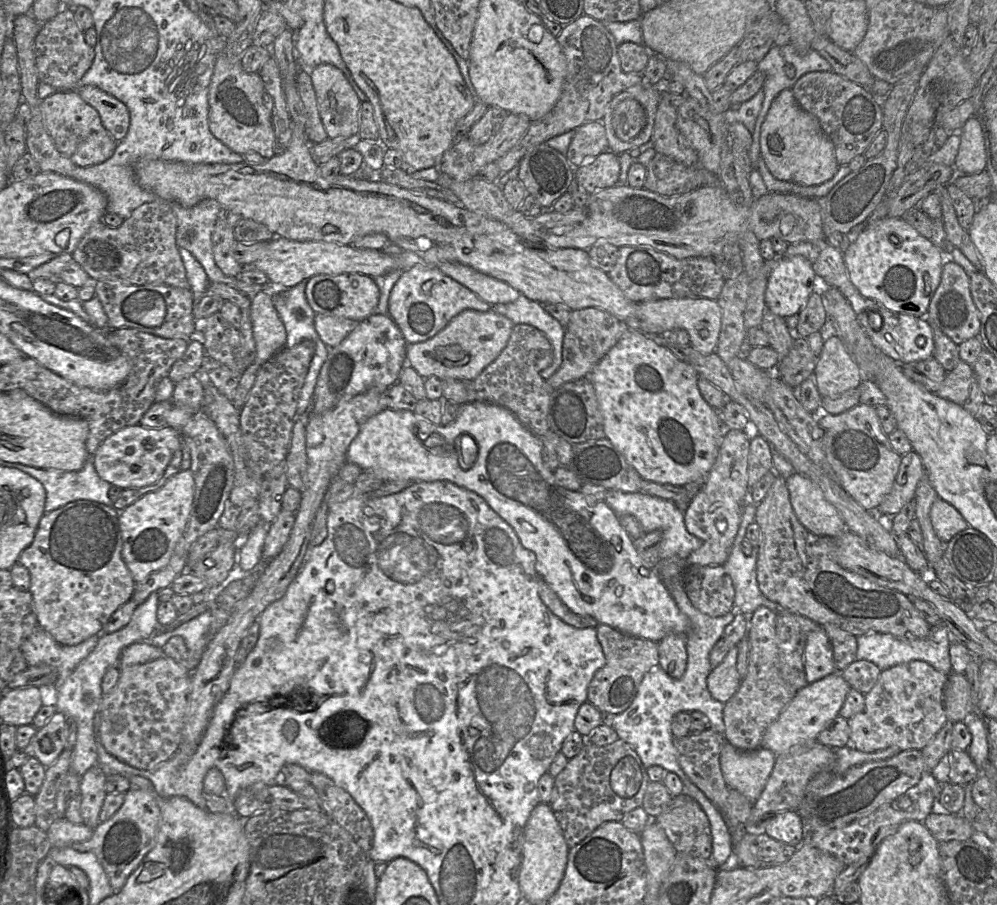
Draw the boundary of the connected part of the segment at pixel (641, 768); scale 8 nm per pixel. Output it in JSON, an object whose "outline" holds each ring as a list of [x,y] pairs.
{"outline":[[[618,738],[610,744],[597,746],[585,739],[580,752],[570,758],[564,769],[554,777],[547,804],[571,848],[604,822],[621,821],[626,813],[642,806],[649,782],[645,766],[628,743]]]}

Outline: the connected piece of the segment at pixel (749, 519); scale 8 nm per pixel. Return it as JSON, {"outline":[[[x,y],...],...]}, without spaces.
{"outline":[[[751,501],[744,504],[737,535],[728,559],[723,564],[734,585],[734,608],[736,612],[747,616],[750,616],[760,606],[765,606],[775,613],[783,609],[776,602],[769,600],[759,589],[756,572],[757,549],[754,547],[750,556],[746,556],[741,549],[747,527],[755,522],[756,505]]]}

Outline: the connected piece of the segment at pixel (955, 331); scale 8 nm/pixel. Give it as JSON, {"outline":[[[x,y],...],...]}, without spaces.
{"outline":[[[952,260],[943,264],[941,281],[931,298],[925,319],[933,330],[940,330],[957,345],[978,337],[980,333],[980,314],[972,299],[969,276]]]}

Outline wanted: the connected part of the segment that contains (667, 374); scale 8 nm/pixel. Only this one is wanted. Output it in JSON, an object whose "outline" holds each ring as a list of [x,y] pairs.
{"outline":[[[633,329],[624,333],[589,374],[603,416],[606,438],[643,480],[683,486],[705,481],[714,466],[727,429],[718,411],[702,398],[698,377],[692,365],[679,360],[667,348]]]}

